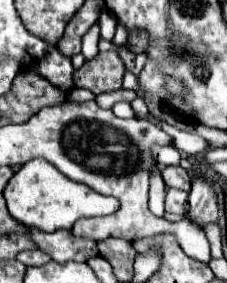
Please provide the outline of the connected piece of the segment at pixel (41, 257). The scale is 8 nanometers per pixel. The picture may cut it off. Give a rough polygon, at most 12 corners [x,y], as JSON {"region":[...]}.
{"region":[[22,251],[16,259],[24,265],[44,265],[50,261],[44,251]]}

